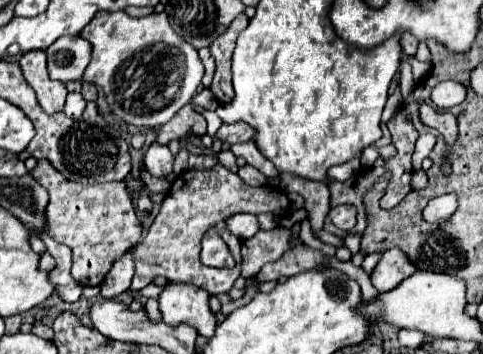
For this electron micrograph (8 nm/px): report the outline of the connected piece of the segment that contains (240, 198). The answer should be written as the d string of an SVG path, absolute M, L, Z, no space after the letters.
M217 164L209 170L187 170L175 178L171 190L167 192L159 214L155 216L147 236L141 244L137 244L131 254L135 260L135 276L131 282L131 290L141 290L155 276L163 276L173 282L191 282L209 294L229 292L233 282L237 280L237 268L213 268L205 266L199 258L201 252L201 238L207 230L215 228L221 238L225 240L229 252L235 260L239 260L239 240L237 236L229 234L223 226L223 220L235 212L273 212L281 216L281 192L267 190L267 186L251 188L247 186L237 174L229 172L225 166Z

